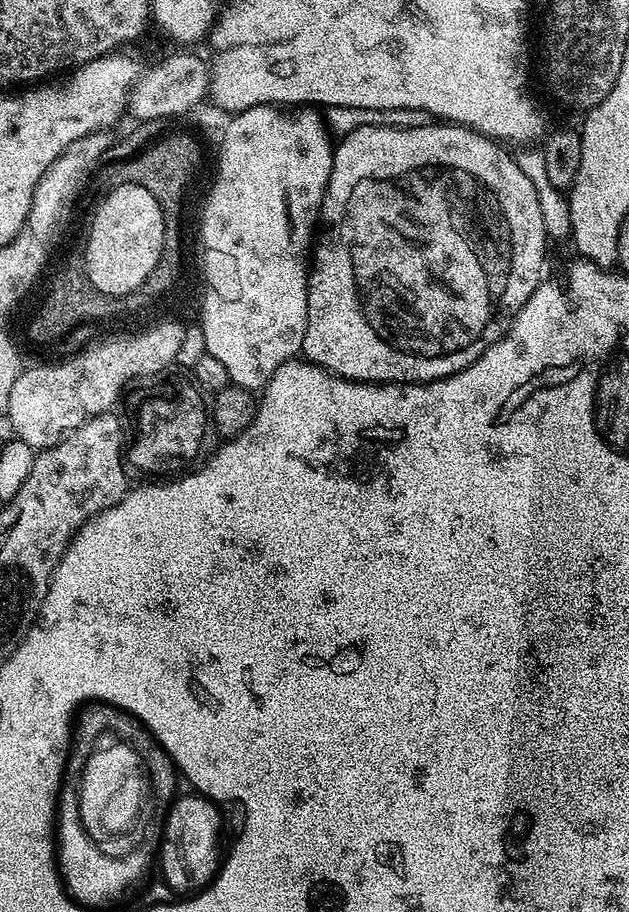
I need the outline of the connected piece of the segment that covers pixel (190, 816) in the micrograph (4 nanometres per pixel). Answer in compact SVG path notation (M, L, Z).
M194 792L181 797L175 797L164 820L162 837L162 854L164 852L164 880L172 888L197 887L196 880L204 876L204 872L214 874L219 871L222 863L222 848L220 852L220 812L219 808L209 798Z

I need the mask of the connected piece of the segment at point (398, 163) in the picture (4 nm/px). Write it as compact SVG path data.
M431 122L418 129L364 125L341 140L344 141L335 145L332 154L328 193L320 207L318 235L310 256L308 321L300 347L303 359L343 380L362 380L370 384L425 384L458 374L508 333L516 313L542 282L540 271L544 268L544 251L550 239L543 225L534 185L519 168L517 157L508 153L511 151L503 143L461 124Z

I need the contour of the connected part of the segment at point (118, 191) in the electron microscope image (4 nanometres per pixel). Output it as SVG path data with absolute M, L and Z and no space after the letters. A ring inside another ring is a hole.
M120 185L110 189L103 199L95 205L91 213L92 225L88 228L88 245L82 254L83 270L91 282L103 296L123 298L150 278L150 270L158 266L158 258L162 254L164 245L164 211L158 206L154 194L145 187L136 185Z

